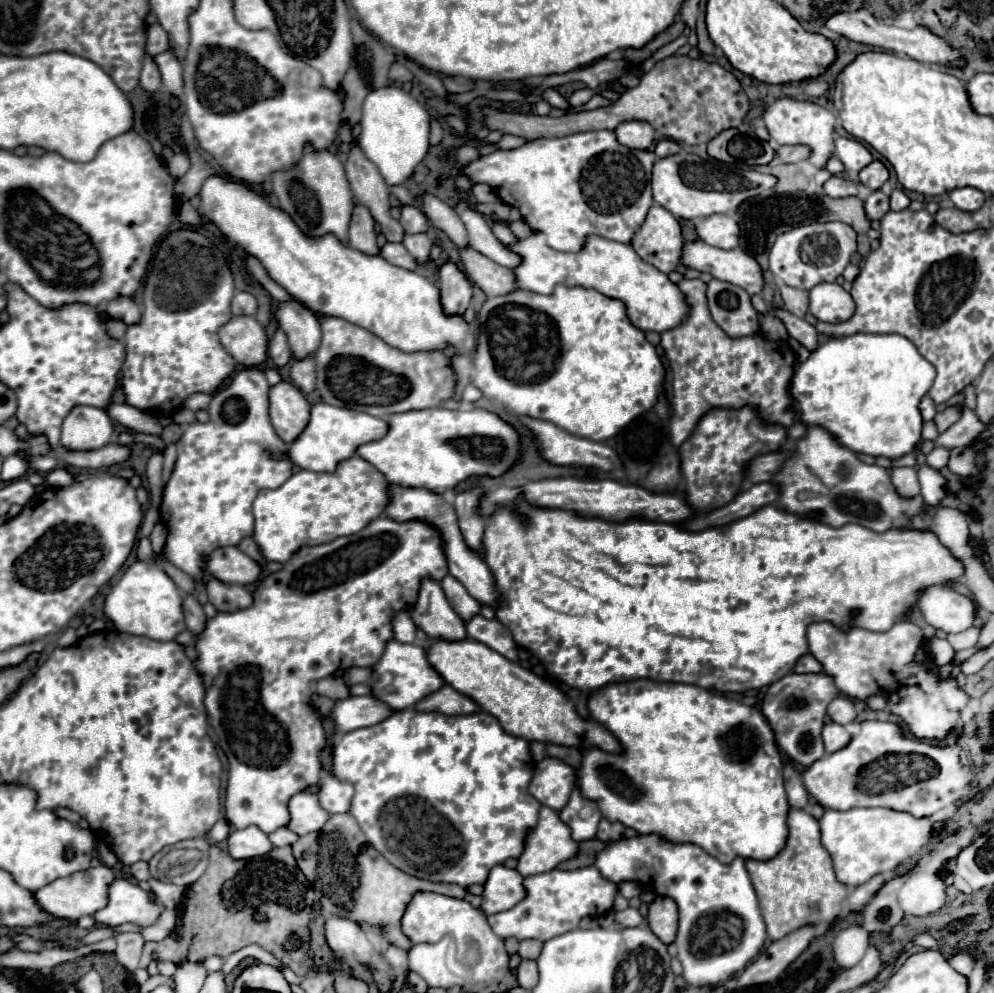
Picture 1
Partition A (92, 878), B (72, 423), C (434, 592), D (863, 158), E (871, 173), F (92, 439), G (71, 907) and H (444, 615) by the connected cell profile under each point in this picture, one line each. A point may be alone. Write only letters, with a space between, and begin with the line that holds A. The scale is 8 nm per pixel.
A G
B F
C H
D
E

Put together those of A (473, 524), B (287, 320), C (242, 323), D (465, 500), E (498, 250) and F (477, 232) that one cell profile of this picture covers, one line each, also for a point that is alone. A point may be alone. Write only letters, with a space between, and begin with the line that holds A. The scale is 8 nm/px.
A D
B
C
E F

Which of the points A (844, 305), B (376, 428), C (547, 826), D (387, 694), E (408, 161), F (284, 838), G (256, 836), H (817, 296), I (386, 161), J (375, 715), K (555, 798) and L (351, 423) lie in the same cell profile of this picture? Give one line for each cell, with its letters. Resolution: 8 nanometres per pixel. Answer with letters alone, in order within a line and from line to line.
A H
B L
C
D
E I
F
G
J
K

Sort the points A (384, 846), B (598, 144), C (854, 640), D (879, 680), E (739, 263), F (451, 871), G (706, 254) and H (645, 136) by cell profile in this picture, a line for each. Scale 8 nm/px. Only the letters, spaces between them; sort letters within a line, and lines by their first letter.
A F
B
C D
E G
H

